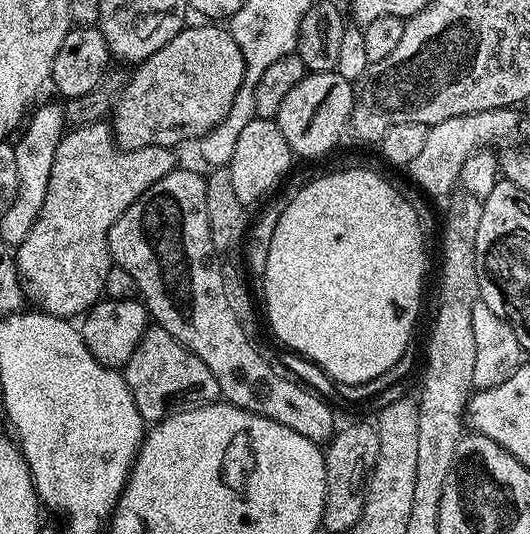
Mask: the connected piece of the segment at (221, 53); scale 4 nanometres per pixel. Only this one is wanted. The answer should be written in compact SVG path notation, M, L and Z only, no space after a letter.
M203 25L207 27L191 27L184 26L183 30L177 33L177 37L173 37L173 41L169 41L165 45L161 45L161 49L157 49L157 53L153 53L149 58L144 59L142 63L134 68L135 71L124 82L116 100L115 106L111 108L109 116L109 126L115 132L115 141L120 147L126 151L136 151L142 147L170 147L178 148L178 143L183 143L186 139L191 141L198 140L199 136L207 135L214 127L221 125L221 121L225 121L225 117L229 113L229 105L233 105L233 97L237 97L237 89L241 89L243 78L245 77L245 61L241 49L237 45L237 41L231 36L230 30L223 25Z

